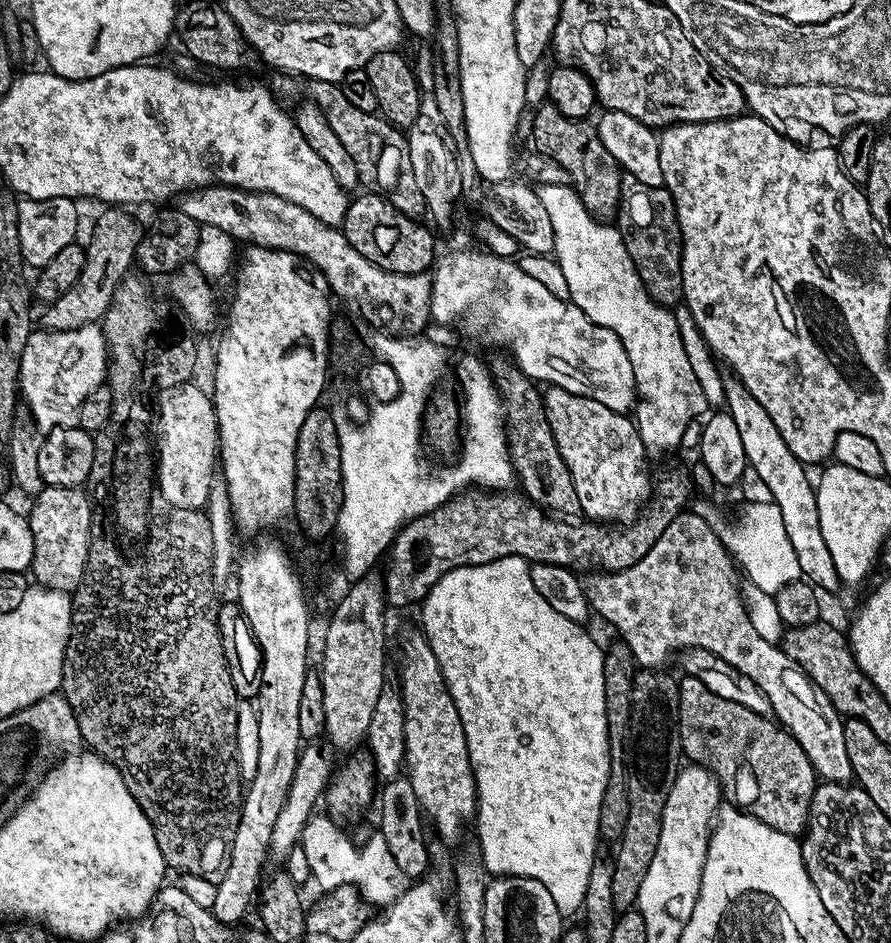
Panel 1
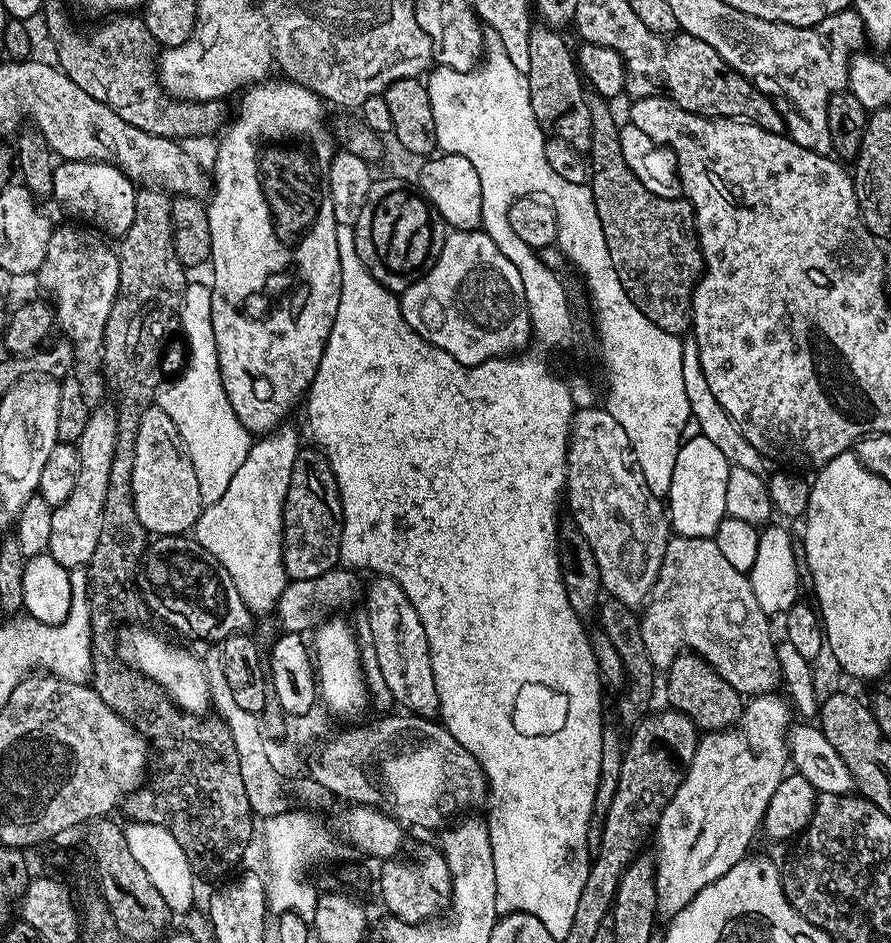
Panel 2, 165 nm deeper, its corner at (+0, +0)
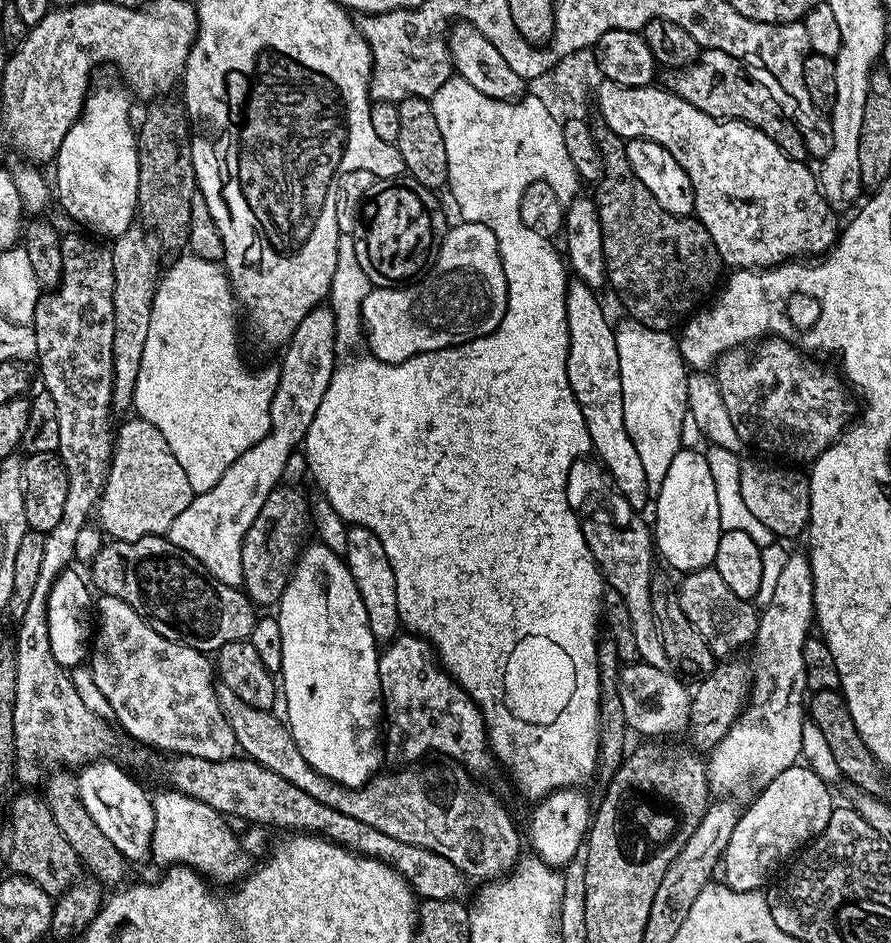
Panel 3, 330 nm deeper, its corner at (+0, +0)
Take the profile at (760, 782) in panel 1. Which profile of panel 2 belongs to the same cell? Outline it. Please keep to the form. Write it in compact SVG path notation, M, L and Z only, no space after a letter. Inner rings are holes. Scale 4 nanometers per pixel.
M681 654L677 656L672 667L667 669L668 676L668 700L675 711L686 714L696 723L697 729L705 733L719 732L732 727L740 719L740 713L744 711L745 701L741 693L730 686L719 676L701 656L695 654Z

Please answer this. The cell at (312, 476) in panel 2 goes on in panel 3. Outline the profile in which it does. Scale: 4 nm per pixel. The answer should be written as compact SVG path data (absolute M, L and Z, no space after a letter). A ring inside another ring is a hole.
M277 486L266 498L242 542L242 588L253 605L275 605L286 590L290 569L309 539L310 500L296 488Z

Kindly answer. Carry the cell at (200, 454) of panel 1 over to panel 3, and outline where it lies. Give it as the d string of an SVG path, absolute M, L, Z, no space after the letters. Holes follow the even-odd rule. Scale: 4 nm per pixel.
M131 418L114 432L112 464L98 505L98 520L112 540L137 540L167 533L169 526L190 506L194 495L186 470L166 446L162 430L150 422Z

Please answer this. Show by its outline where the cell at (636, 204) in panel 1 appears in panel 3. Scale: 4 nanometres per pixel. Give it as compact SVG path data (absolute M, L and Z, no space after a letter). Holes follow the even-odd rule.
M606 125L593 127L595 141L602 154L603 174L595 183L594 199L602 230L605 277L614 288L627 317L648 329L667 332L675 329L710 293L710 288L721 279L724 263L710 232L694 216L672 215L659 205L650 190L630 169L627 141L614 134Z

